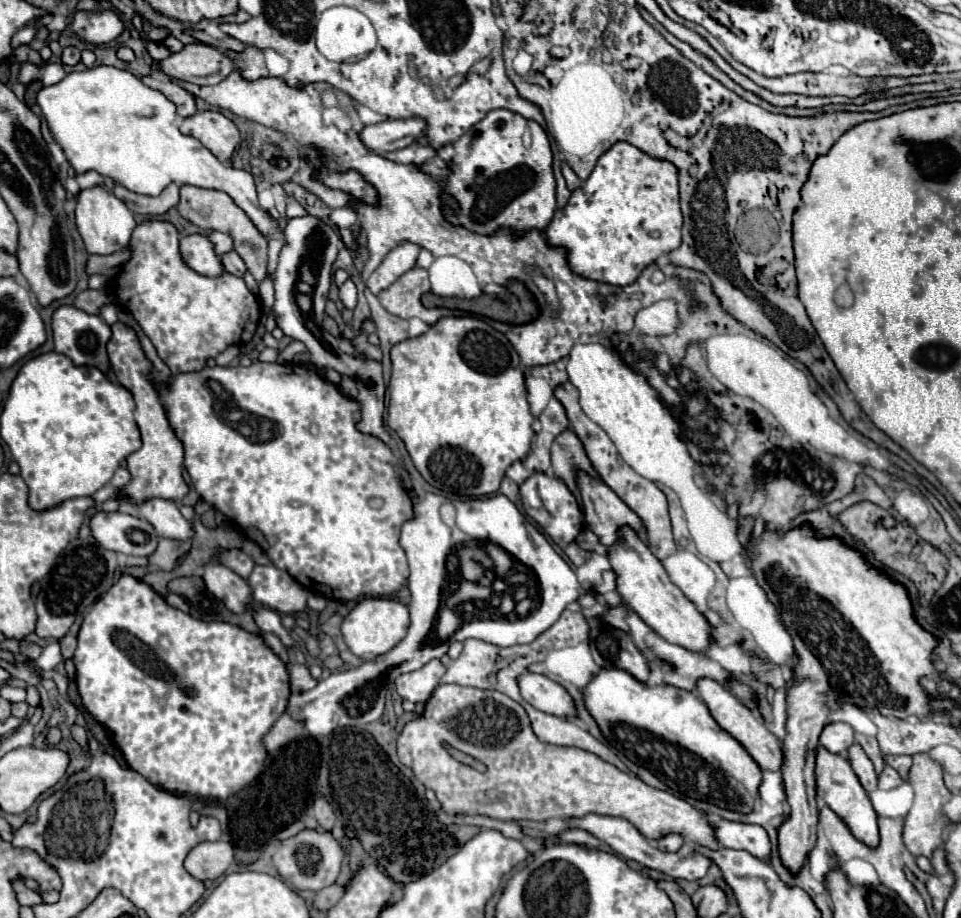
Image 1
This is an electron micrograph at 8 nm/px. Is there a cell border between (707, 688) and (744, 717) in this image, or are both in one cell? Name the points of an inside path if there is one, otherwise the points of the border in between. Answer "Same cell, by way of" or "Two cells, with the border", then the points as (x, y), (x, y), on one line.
Same cell, by way of (731, 713)

